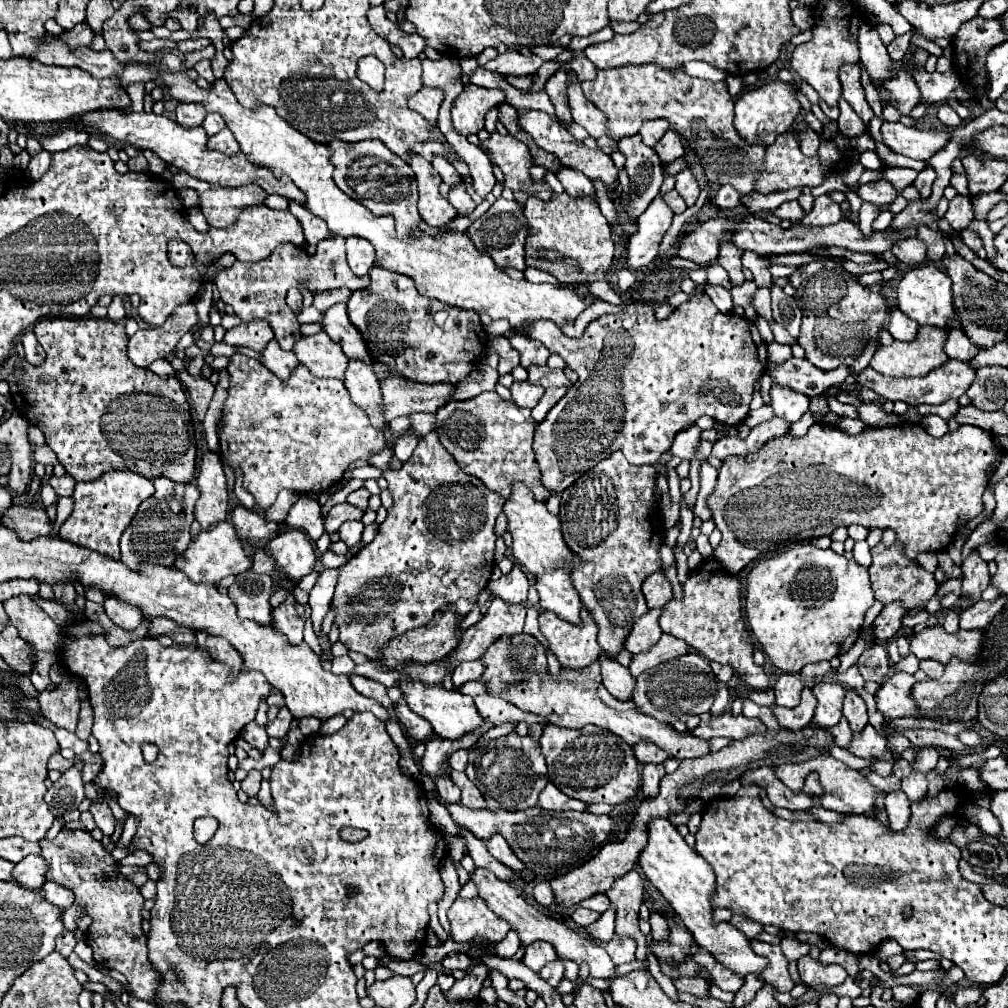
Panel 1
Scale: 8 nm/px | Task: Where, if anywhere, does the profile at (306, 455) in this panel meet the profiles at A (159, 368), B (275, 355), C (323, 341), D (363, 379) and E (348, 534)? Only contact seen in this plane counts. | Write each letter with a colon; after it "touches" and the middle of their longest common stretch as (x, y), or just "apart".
A: apart
B: touches (274, 374)
C: touches (316, 375)
D: touches (361, 408)
E: apart

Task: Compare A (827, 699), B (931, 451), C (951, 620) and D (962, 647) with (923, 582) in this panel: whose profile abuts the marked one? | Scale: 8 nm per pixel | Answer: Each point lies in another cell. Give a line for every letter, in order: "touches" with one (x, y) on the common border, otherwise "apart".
A: apart
B: touches (904, 550)
C: apart
D: apart

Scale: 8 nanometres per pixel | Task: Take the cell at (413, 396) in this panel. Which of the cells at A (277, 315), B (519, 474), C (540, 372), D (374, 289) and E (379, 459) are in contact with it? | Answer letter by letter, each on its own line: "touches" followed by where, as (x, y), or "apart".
A: apart
B: touches (443, 404)
C: apart
D: touches (426, 383)
E: apart

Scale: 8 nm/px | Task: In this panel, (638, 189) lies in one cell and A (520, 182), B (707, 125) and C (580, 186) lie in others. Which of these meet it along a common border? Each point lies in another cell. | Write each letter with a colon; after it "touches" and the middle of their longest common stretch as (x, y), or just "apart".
A: apart
B: touches (628, 135)
C: apart

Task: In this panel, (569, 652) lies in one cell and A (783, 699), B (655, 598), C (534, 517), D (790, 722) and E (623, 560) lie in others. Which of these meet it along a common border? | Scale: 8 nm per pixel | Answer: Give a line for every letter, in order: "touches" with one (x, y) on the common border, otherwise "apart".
A: apart
B: apart
C: touches (565, 619)
D: apart
E: touches (595, 624)

